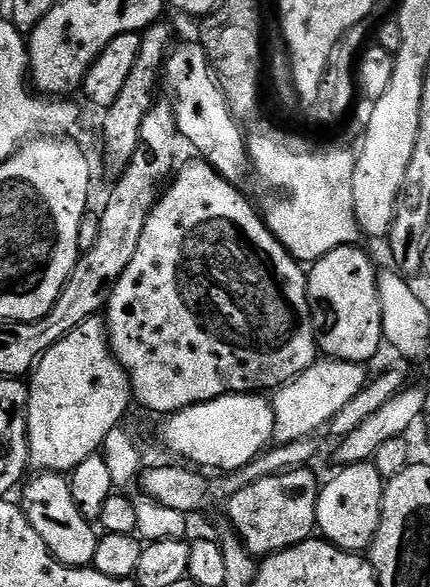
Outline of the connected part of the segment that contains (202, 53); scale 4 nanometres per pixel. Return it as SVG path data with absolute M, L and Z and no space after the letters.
M199 42L192 44L177 43L168 54L162 73L162 88L168 91L176 115L176 130L197 148L199 159L231 184L243 185L243 180L250 176L250 161L246 136L240 133L236 120L232 117L233 109L227 95L220 89L216 73L208 60L206 50Z

